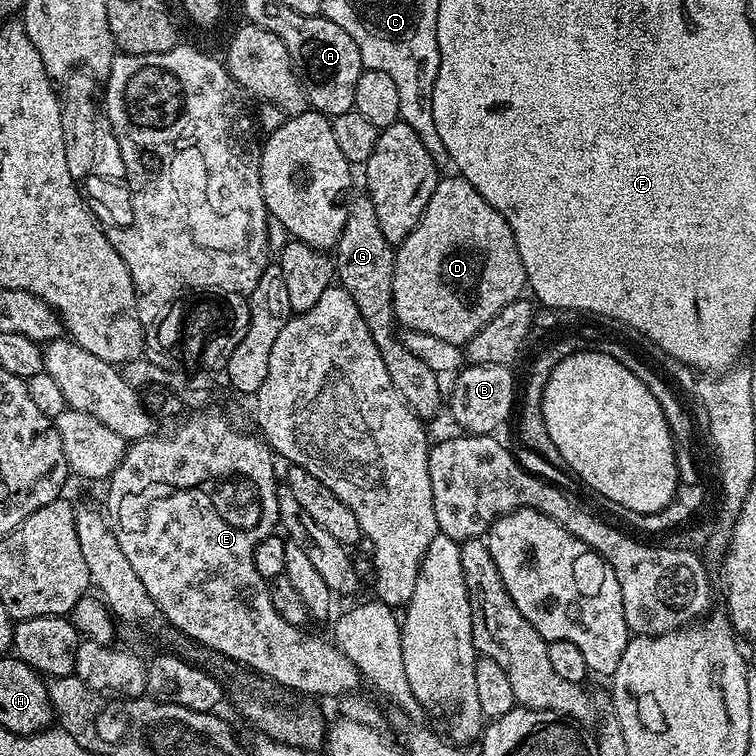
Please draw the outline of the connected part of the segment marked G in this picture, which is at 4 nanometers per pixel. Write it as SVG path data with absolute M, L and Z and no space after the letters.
M367 194L351 197L346 226L334 249L334 263L339 287L345 288L350 294L350 298L354 298L354 306L358 306L362 318L368 324L370 338L374 338L374 346L378 346L378 354L382 354L382 362L386 362L386 370L390 373L390 382L394 382L394 390L398 390L398 394L402 394L402 398L410 406L410 410L414 410L418 419L431 422L439 414L440 404L442 408L442 396L440 400L441 377L430 366L426 366L421 358L406 350L401 333L398 330L396 333L396 328L398 329L396 311L394 310L396 248L388 241L386 234L382 234L378 224L378 214L374 212L374 202Z

